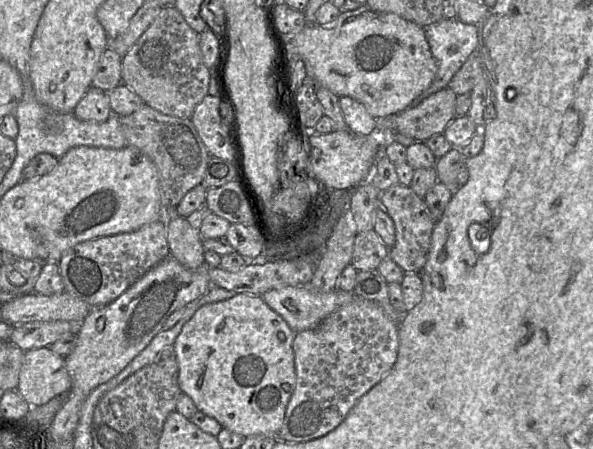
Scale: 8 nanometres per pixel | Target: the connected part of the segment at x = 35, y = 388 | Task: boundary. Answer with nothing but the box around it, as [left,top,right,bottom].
[17,347,71,406]

